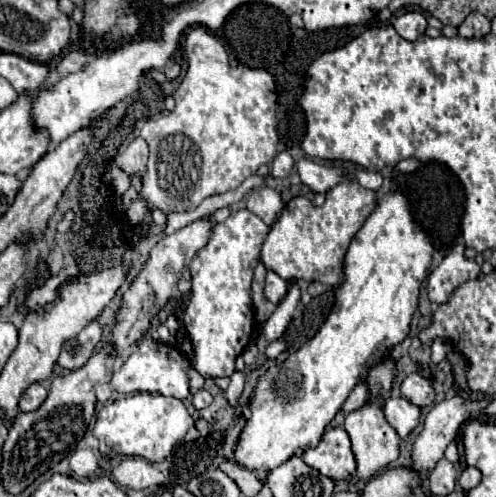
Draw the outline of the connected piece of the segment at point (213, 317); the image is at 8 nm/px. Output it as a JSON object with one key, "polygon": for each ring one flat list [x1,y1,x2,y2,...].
{"polygon":[[246,208,232,212,224,222,216,224,212,230,212,236,208,244,192,258,188,270,192,276,192,296,190,304,184,312,182,324,186,332,190,334,190,342,194,348,192,366,194,370,204,378,226,378,234,374,234,360,244,350,246,340,250,338,253,330,254,311,251,296,251,282,254,268,258,264,258,254,262,248,262,242,268,234,270,226,264,224,264,220]]}

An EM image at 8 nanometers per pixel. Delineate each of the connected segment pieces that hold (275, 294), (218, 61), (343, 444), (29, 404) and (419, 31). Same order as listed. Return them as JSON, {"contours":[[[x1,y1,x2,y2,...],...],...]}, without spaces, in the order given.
{"contours":[[[268,272,268,276,266,276,266,286,264,286,264,296,266,296,270,302,278,304,278,302,282,300,282,296,286,294,286,290,288,290,288,282,282,280,278,274]],[[204,26,188,30,184,50,188,56,188,72,180,88,174,92,176,108,164,118,148,120,142,128,142,138,150,148,142,194,152,204,152,208,158,208,166,214,186,212,200,206,200,202,208,196,238,188,258,170,258,166,270,164,276,158,278,144,278,98,274,92,274,78,266,70,254,70,244,64,240,64,240,68,230,68,224,46]],[[326,428,320,444,306,450,302,460,332,480,346,480,356,470,350,438,344,428]],[[38,382,30,384,28,390,20,396,18,406,20,406,22,412,32,412,46,400,46,396,48,396,48,392,46,392,46,388,42,384,38,384]],[[406,12,406,14,402,14,394,20,394,28,404,40,412,42,412,40,416,40,418,36,424,34,426,18,420,12]]]}

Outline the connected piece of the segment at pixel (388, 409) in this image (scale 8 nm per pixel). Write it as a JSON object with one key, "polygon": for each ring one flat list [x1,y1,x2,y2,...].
{"polygon":[[392,396,384,402,384,416,400,434,400,438,404,438,418,426,420,408,406,402,406,398,402,396]]}

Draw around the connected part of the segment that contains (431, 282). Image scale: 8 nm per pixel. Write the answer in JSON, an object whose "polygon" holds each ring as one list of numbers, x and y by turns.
{"polygon":[[458,244,428,276,428,298,432,302,446,302,456,286,480,274,480,266,464,256,464,246]]}

